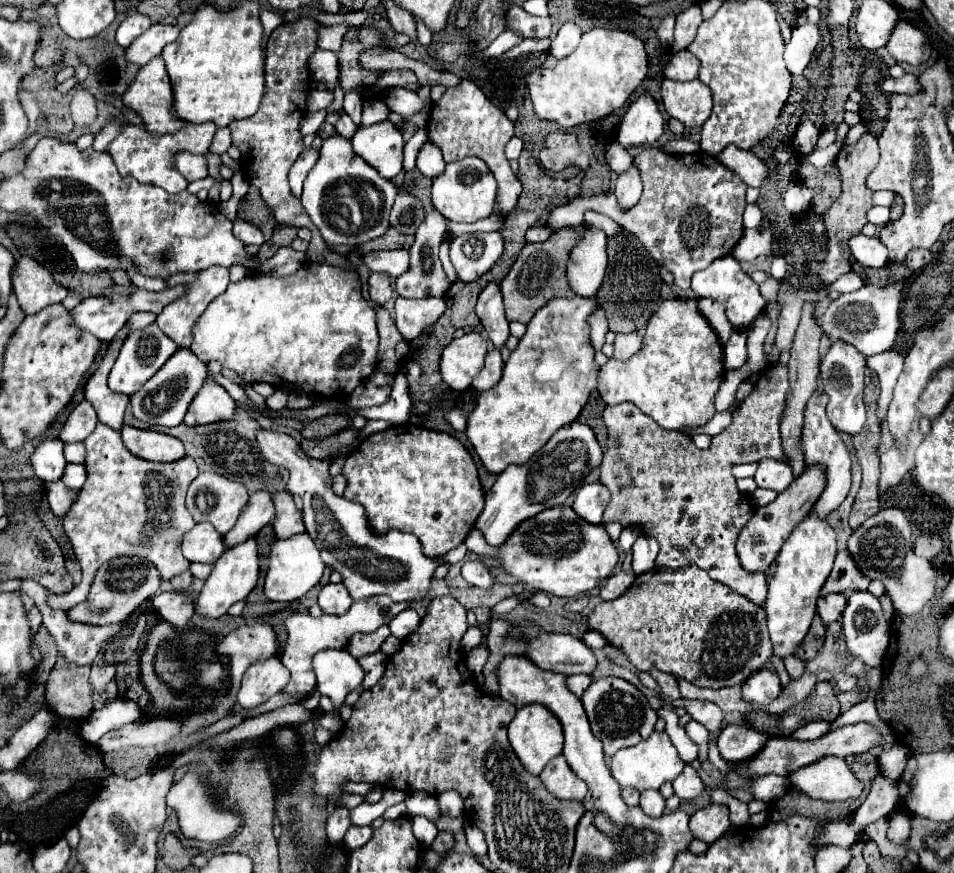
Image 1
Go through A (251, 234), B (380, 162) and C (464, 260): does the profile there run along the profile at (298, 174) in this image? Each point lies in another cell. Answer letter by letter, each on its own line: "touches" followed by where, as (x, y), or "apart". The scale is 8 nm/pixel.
A: apart
B: apart
C: apart

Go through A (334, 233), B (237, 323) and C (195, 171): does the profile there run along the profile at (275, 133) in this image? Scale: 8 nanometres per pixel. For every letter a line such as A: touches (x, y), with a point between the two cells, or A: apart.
A: touches (312, 221)
B: touches (330, 264)
C: apart

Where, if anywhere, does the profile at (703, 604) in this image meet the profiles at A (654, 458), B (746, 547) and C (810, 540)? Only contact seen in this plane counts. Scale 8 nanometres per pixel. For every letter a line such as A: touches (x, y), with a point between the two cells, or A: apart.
A: touches (713, 579)
B: apart
C: touches (768, 630)

